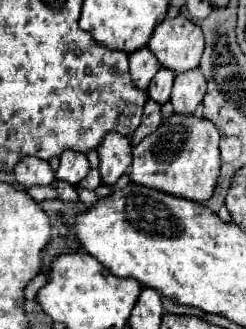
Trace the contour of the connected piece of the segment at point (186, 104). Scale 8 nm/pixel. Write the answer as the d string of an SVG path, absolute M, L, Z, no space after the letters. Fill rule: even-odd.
M198 68L184 74L176 74L170 102L174 104L176 112L192 114L196 106L202 102L204 94L206 94L206 82L204 82L204 74L200 74Z

